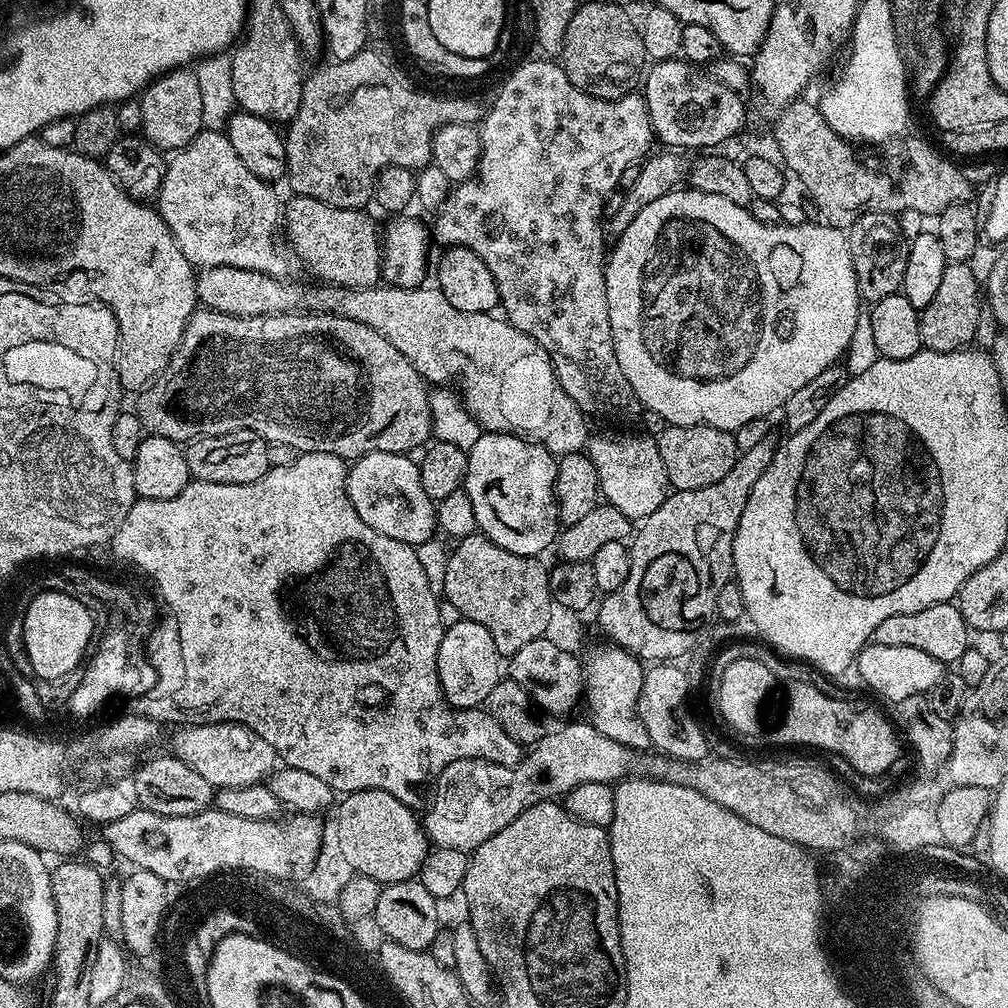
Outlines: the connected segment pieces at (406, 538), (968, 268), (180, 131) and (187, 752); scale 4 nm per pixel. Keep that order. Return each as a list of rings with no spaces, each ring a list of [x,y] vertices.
[[[371,452],[351,461],[348,469],[348,497],[354,510],[358,510],[358,518],[362,518],[366,526],[378,530],[378,534],[386,534],[386,538],[394,538],[398,542],[419,546],[437,535],[436,504],[428,497],[426,490],[422,490],[420,465],[412,461],[408,454]]]
[[[971,263],[948,264],[942,270],[942,282],[930,306],[919,309],[920,342],[930,352],[956,352],[973,343],[980,328],[980,304],[982,308],[982,284],[976,281]]]
[[[187,67],[173,68],[172,71],[157,76],[139,97],[142,108],[142,135],[152,141],[157,148],[172,154],[205,131],[202,120],[202,97],[198,88],[195,71]]]
[[[189,724],[177,727],[173,732],[176,733],[172,736],[171,755],[202,774],[213,789],[241,788],[261,783],[278,767],[274,746],[241,724]]]

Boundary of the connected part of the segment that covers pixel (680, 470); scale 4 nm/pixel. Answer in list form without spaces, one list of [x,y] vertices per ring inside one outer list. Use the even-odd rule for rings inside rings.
[[[668,424],[660,436],[656,437],[656,445],[664,472],[668,476],[668,483],[677,492],[714,486],[714,482],[719,482],[720,479],[726,478],[726,474],[730,474],[730,466],[734,466],[738,455],[733,433],[705,424]]]

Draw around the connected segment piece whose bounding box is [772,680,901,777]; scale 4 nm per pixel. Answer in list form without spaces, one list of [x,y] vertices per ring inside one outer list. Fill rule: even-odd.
[[[797,680],[789,683],[788,697],[784,700],[784,717],[773,730],[772,736],[780,744],[801,744],[801,749],[817,748],[828,752],[829,757],[840,756],[854,770],[867,776],[883,777],[896,764],[900,756],[900,740],[897,729],[876,708],[855,704],[852,698],[830,698],[814,686]]]

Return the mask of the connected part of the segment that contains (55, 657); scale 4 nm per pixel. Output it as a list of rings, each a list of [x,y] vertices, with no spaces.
[[[40,591],[25,612],[25,646],[36,680],[62,678],[75,667],[83,665],[90,652],[88,643],[92,640],[92,612],[83,604],[83,599],[77,598],[71,591],[62,591]]]

